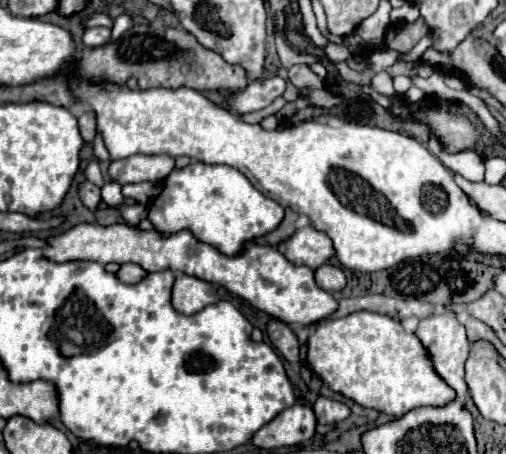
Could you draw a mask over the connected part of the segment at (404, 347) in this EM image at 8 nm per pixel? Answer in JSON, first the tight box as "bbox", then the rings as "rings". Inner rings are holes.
{"bbox":[306,312,454,416],"rings":[[[354,312],[338,320],[324,320],[310,334],[306,346],[308,346],[306,354],[308,366],[320,378],[320,382],[326,388],[342,394],[344,398],[354,400],[364,408],[374,408],[390,416],[402,416],[418,406],[444,406],[446,402],[454,400],[454,390],[450,390],[450,386],[446,386],[446,382],[438,378],[416,334],[406,332],[402,324],[392,320],[390,316],[374,312]]]}

